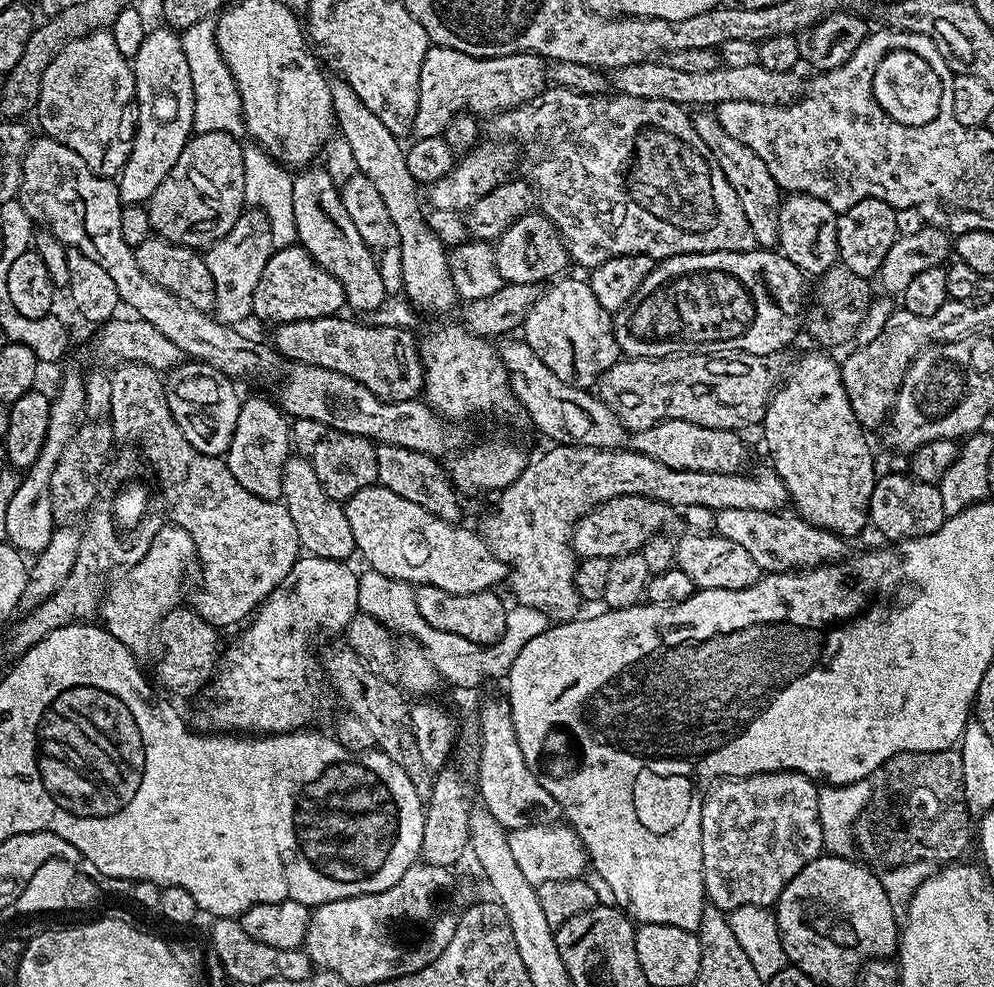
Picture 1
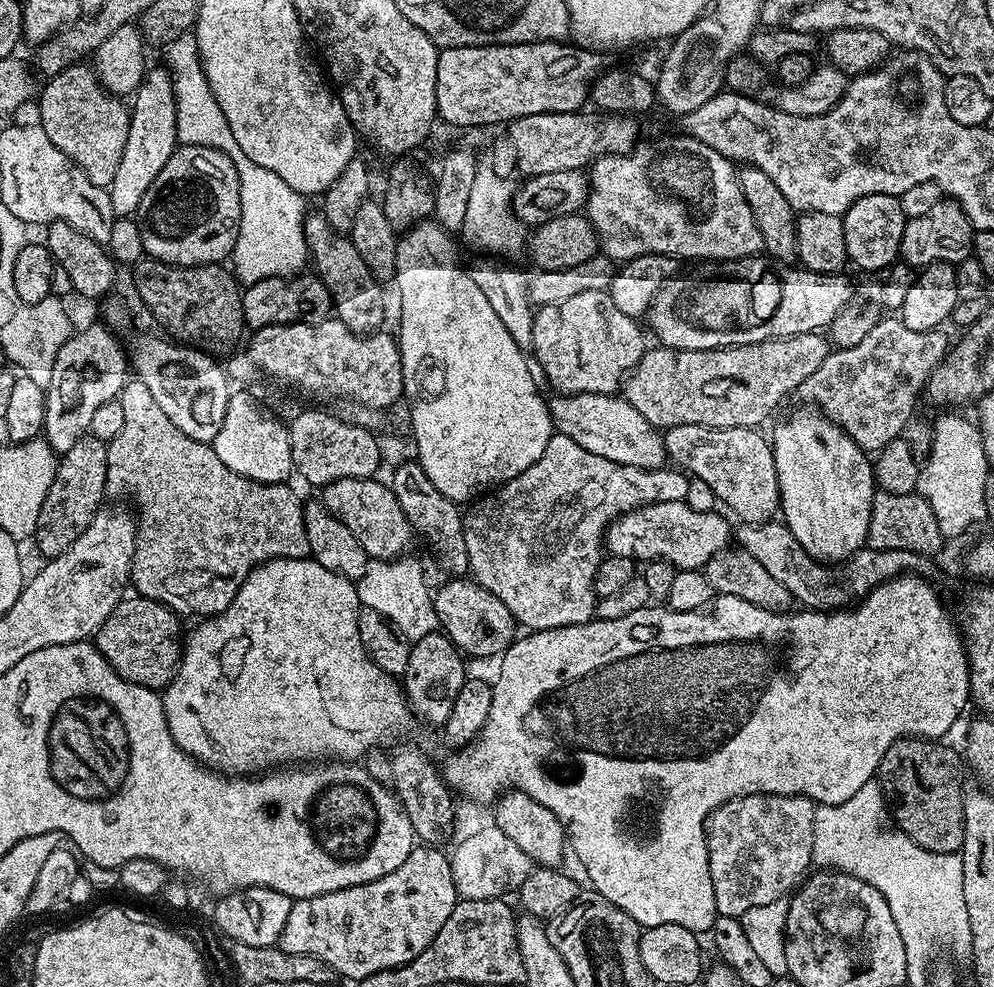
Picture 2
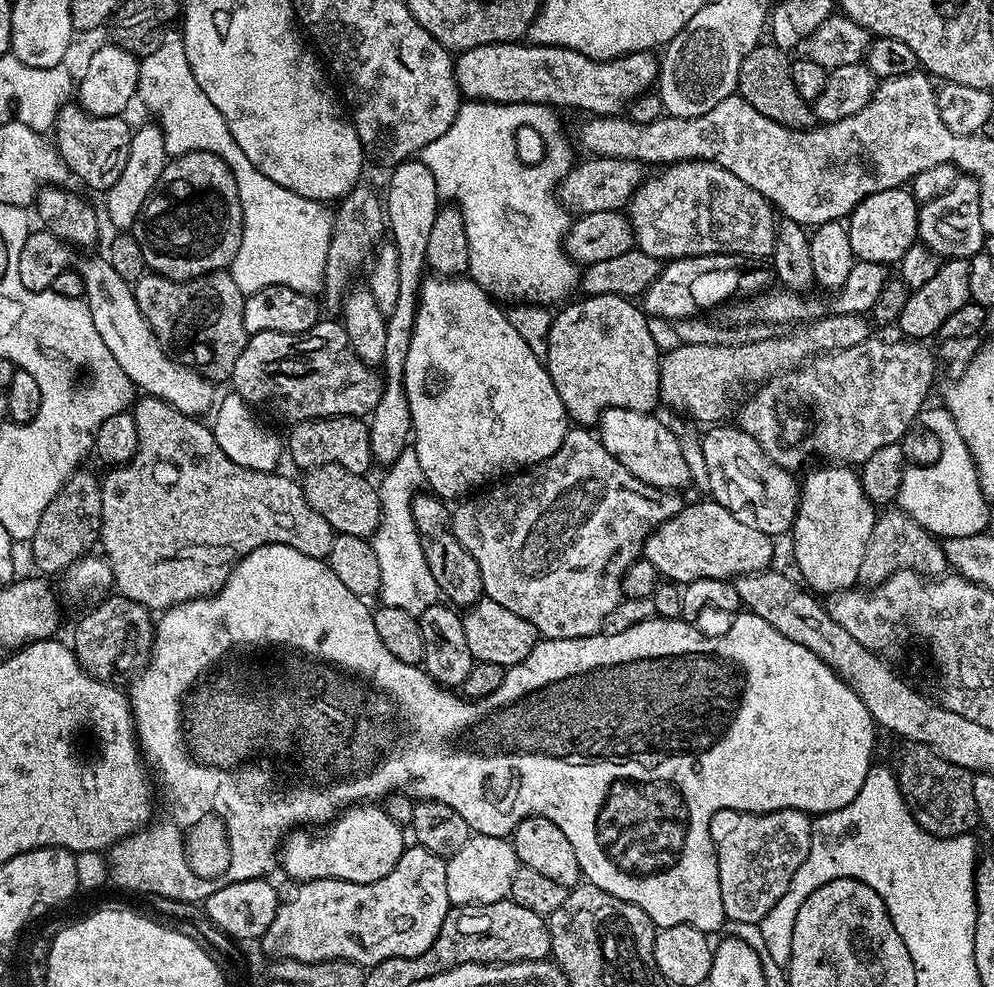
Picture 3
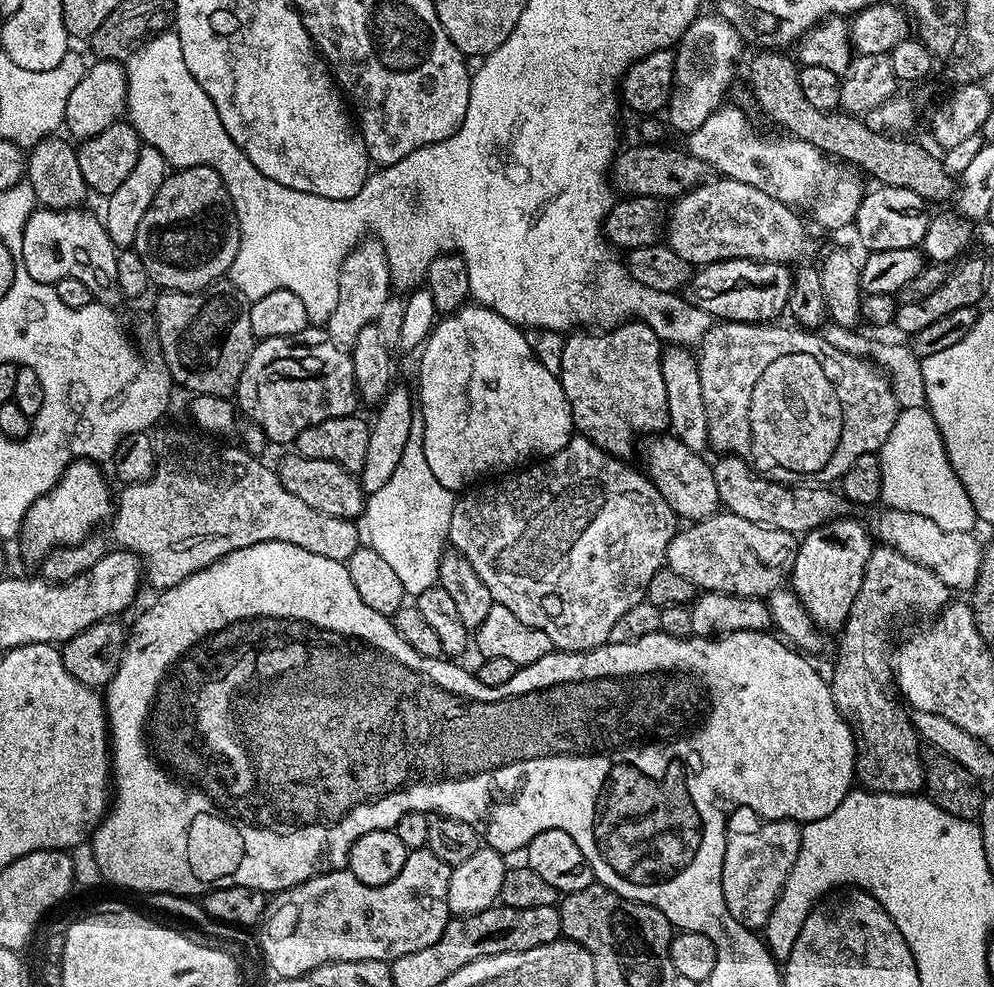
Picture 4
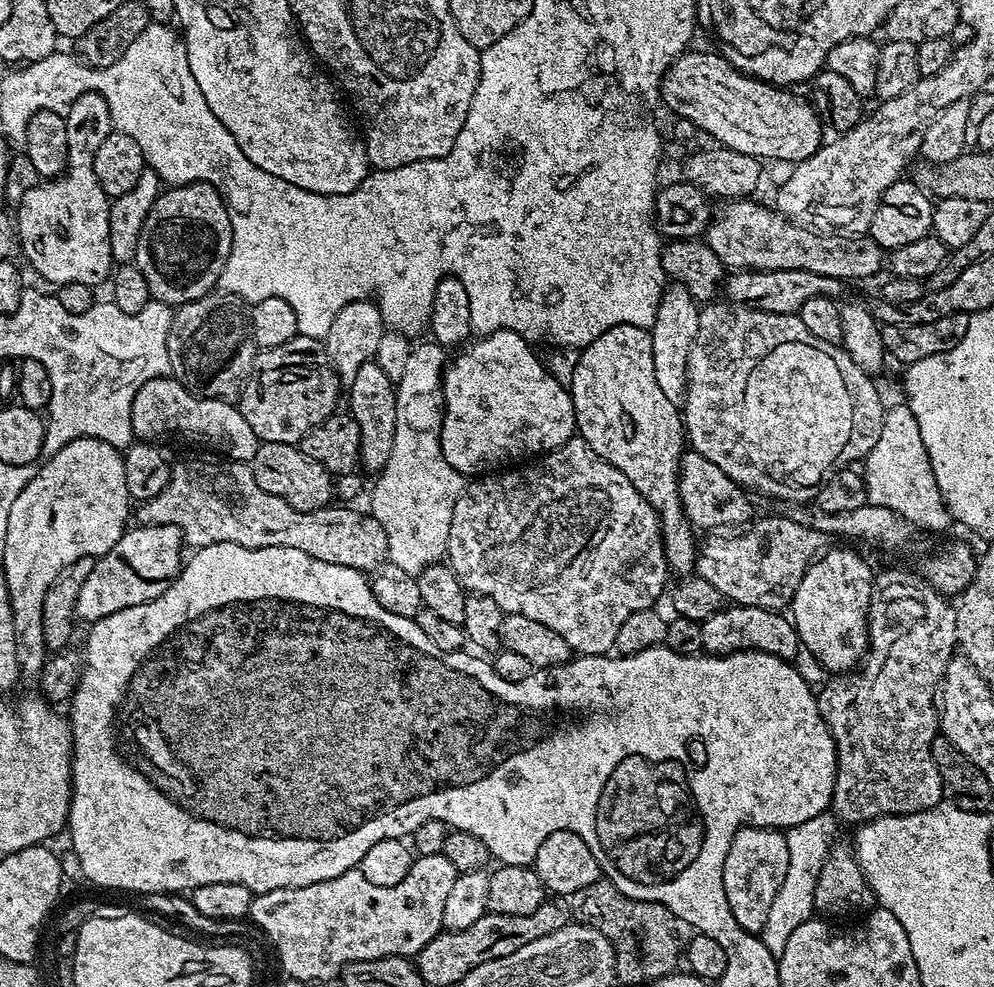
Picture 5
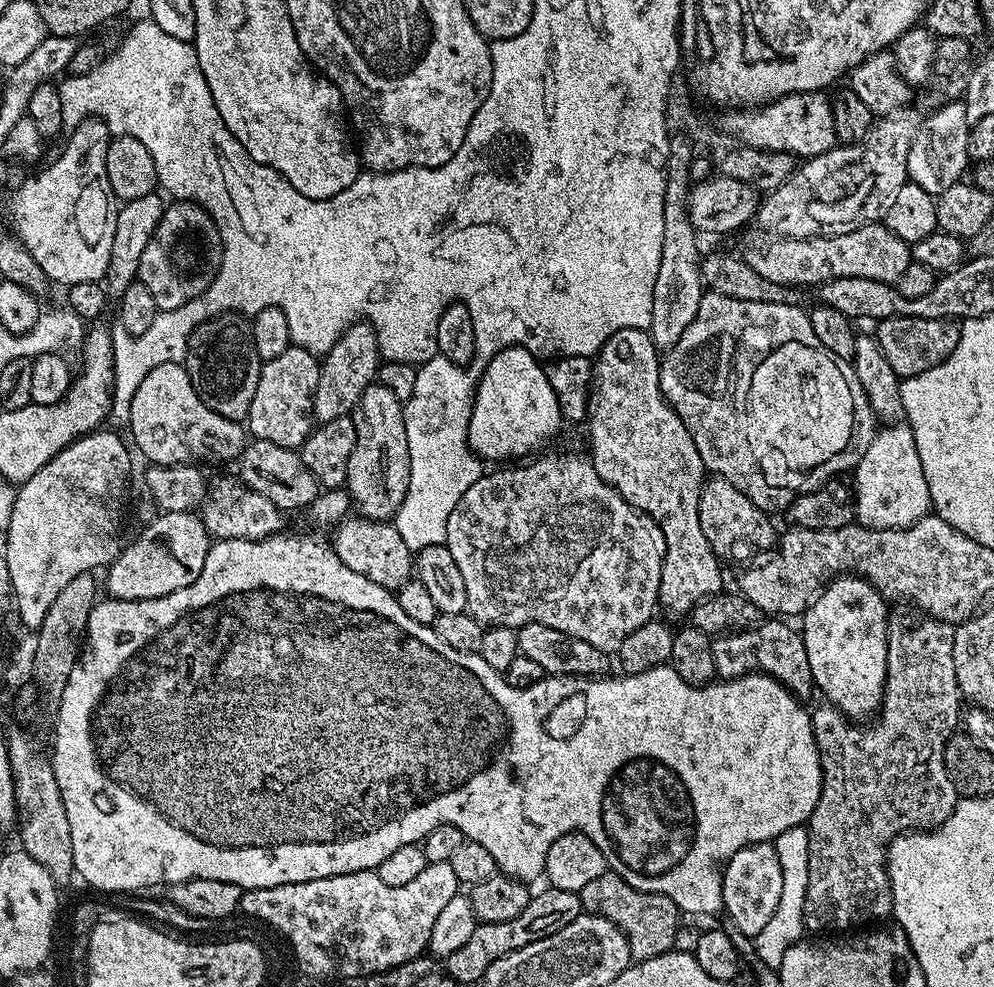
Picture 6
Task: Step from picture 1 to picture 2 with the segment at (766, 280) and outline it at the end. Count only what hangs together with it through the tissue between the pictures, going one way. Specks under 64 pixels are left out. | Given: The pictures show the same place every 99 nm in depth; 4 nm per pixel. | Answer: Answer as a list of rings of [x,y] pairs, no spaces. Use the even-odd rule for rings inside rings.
[[[757,254],[755,256],[744,256],[740,260],[721,260],[719,262],[700,262],[695,266],[689,267],[692,268],[689,272],[681,271],[679,274],[672,277],[672,279],[667,280],[665,284],[662,286],[662,290],[658,290],[658,294],[654,298],[654,302],[648,307],[648,315],[646,317],[647,327],[650,329],[652,327],[652,332],[657,336],[659,343],[666,348],[677,348],[678,350],[710,350],[711,348],[732,348],[735,344],[753,344],[754,342],[762,342],[763,340],[773,340],[774,338],[778,338],[779,336],[793,336],[794,334],[806,334],[807,332],[818,332],[824,329],[827,329],[828,325],[834,322],[834,318],[837,314],[843,310],[846,306],[846,302],[850,302],[850,298],[852,297],[854,291],[853,281],[848,281],[844,274],[833,274],[830,272],[812,272],[809,268],[805,268],[803,266],[772,266],[776,268],[772,268],[768,272],[768,264],[770,265],[770,260],[767,255]]]

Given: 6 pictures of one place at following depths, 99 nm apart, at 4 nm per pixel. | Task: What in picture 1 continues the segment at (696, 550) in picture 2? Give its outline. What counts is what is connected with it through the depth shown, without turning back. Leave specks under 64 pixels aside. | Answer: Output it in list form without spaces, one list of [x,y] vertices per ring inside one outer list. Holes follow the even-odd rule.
[[[619,496],[591,508],[576,523],[572,531],[572,549],[577,557],[593,556],[609,558],[639,553],[640,547],[652,536],[669,531],[668,527],[678,520],[678,512],[671,504],[663,504],[650,496]]]

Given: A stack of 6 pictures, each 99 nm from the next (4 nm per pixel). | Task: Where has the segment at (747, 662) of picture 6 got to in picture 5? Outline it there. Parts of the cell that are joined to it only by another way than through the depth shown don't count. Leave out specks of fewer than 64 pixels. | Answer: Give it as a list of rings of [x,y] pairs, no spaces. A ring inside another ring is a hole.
[[[737,604],[719,608],[710,618],[700,621],[702,649],[710,656],[728,656],[732,652],[765,652],[789,662],[801,655],[802,645],[791,619],[783,611]]]

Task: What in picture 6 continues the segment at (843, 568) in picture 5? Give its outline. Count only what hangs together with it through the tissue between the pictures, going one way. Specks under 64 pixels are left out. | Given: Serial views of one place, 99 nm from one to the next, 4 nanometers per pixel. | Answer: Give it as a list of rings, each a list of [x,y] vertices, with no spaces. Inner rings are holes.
[[[845,574],[831,580],[802,614],[802,635],[813,685],[827,703],[856,722],[875,717],[884,702],[888,608],[889,601],[869,580]]]

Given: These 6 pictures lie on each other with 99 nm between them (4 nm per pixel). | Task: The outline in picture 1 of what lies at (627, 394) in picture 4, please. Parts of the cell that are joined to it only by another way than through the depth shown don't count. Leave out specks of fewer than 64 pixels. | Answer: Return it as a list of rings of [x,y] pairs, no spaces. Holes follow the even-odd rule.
[[[564,279],[549,283],[541,291],[523,322],[522,339],[530,346],[530,350],[534,350],[534,354],[538,354],[538,358],[542,358],[542,362],[546,362],[546,366],[550,366],[550,370],[554,370],[554,374],[558,374],[558,378],[562,378],[562,382],[570,382],[575,388],[591,389],[600,376],[610,370],[610,366],[614,366],[622,356],[614,338],[613,313],[605,310],[598,303],[598,298],[594,298],[594,290],[588,285],[587,279]]]

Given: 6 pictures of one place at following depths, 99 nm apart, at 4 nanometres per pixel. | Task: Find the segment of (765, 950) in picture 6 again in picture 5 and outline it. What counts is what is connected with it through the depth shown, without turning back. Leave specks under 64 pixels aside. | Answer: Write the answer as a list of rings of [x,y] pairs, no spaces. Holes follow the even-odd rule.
[[[825,814],[787,829],[786,846],[790,846],[790,866],[786,866],[786,878],[778,890],[778,898],[774,898],[774,903],[770,905],[770,915],[766,917],[766,926],[762,933],[766,950],[770,950],[774,957],[779,958],[782,950],[786,950],[786,941],[790,939],[790,934],[794,934],[794,930],[798,930],[798,926],[802,926],[802,922],[813,919],[816,907],[814,890],[822,866],[833,847],[832,835],[835,834],[836,827],[837,821],[831,815]]]

